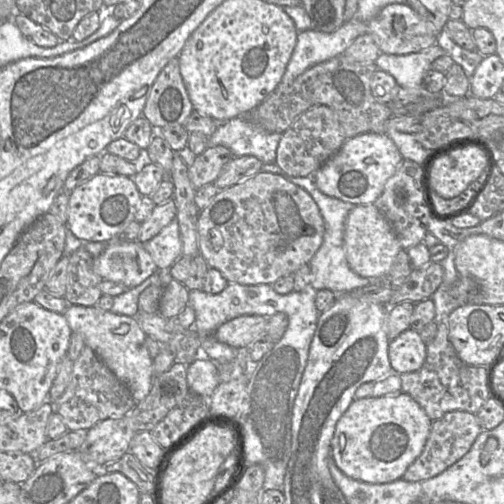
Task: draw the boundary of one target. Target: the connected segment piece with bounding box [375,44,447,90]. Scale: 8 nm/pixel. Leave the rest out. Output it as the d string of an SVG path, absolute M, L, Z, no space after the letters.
M434 44L420 52L406 55L380 53L375 61L378 69L393 76L398 86L409 90L421 90L425 74L431 69L433 61L447 52Z

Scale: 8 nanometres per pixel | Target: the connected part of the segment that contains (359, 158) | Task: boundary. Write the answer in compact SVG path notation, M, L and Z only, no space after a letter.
M365 132L347 138L341 148L312 175L312 178L319 190L328 196L354 205L373 204L402 160L397 146L386 133Z

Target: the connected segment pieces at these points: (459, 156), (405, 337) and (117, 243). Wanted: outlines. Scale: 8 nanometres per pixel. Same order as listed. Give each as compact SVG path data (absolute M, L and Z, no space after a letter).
M460 146L437 158L430 166L431 188L450 199L464 191L485 165L484 153L475 146Z
M410 328L390 340L388 356L392 372L402 374L419 370L426 359L426 347L418 331Z
M113 240L94 259L93 268L102 280L124 285L127 289L140 285L158 272L150 254L142 243L130 240Z

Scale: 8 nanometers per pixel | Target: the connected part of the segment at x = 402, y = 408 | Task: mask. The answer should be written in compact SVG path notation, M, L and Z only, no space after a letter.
M407 393L354 399L338 420L331 440L331 458L348 477L374 484L401 479L421 454L432 420Z

